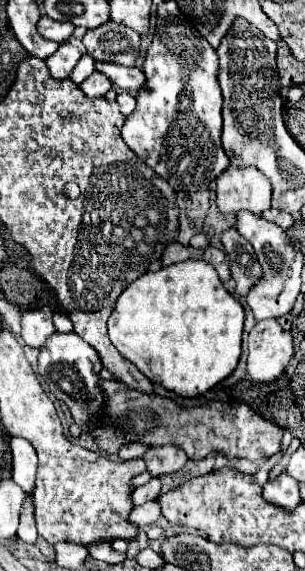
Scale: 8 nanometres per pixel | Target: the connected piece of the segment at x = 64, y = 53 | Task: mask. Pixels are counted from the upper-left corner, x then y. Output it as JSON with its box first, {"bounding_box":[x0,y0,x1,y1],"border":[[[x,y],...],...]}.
{"bounding_box":[46,43,80,79],"border":[[[62,43],[58,51],[46,59],[46,65],[54,79],[68,79],[78,59],[80,59],[80,51],[70,43]]]}

